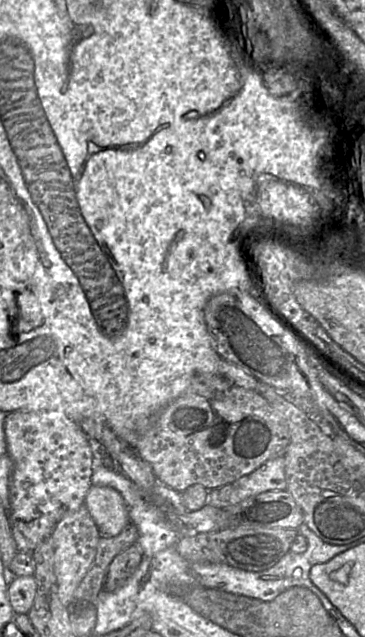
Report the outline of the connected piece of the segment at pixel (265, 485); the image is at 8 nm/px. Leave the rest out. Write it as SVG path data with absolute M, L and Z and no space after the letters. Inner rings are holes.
M284 456L262 464L251 473L230 484L209 492L207 504L226 508L267 491L284 491L287 488Z

